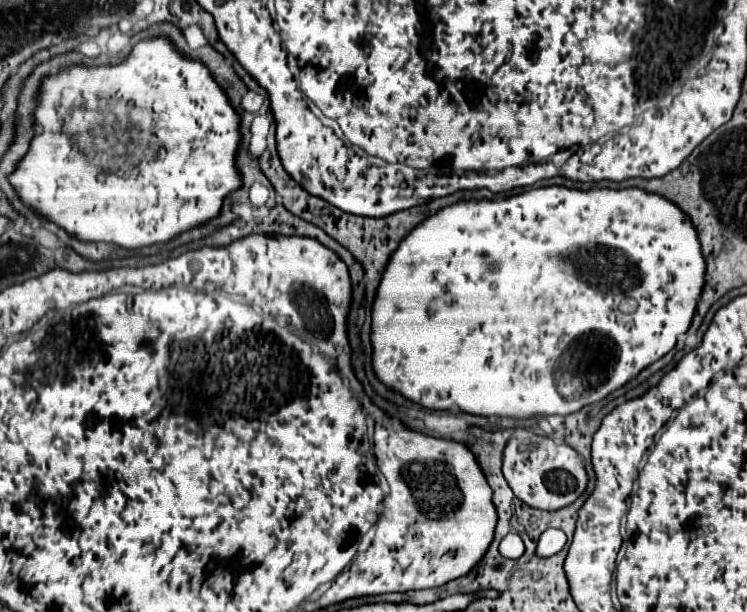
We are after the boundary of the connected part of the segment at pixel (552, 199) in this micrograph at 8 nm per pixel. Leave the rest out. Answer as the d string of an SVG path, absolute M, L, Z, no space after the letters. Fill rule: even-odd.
M549 186L533 188L521 196L501 200L461 200L425 220L425 224L421 224L417 232L411 232L409 238L405 238L405 244L393 252L393 260L389 260L389 268L385 268L385 280L381 280L381 288L377 288L377 300L373 302L373 368L383 384L431 410L519 420L551 414L567 416L585 404L603 400L607 394L637 376L643 368L667 354L675 346L677 336L687 332L693 320L693 308L697 304L697 296L701 296L701 284L705 284L705 260L701 256L697 232L691 220L663 196L653 196L649 192L641 192L639 188L593 188L581 192L563 186ZM623 298L637 300L637 312L621 312L619 302Z

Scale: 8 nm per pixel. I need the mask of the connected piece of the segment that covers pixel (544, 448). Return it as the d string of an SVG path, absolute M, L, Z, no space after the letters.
M511 436L505 450L503 450L503 476L509 482L511 490L517 494L519 500L525 504L539 508L539 510L557 510L565 504L571 504L577 496L585 492L587 486L587 472L583 464L577 460L577 452L567 444L555 444L549 436Z

